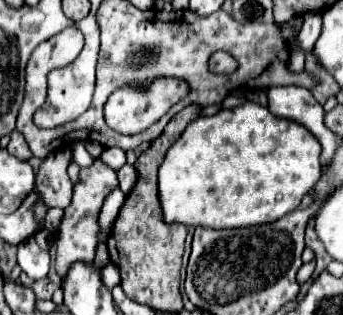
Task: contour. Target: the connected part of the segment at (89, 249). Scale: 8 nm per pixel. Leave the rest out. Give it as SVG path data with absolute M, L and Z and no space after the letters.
M99 158L87 166L81 168L81 176L79 182L73 188L73 200L71 204L65 208L65 218L61 222L61 228L57 232L57 260L55 260L55 268L57 274L63 278L63 274L69 270L69 266L77 260L83 262L93 262L95 252L97 252L97 244L99 244L99 212L101 206L105 202L105 198L111 194L111 190L115 190L119 186L117 182L117 172L113 168L109 168L105 162L101 162Z

